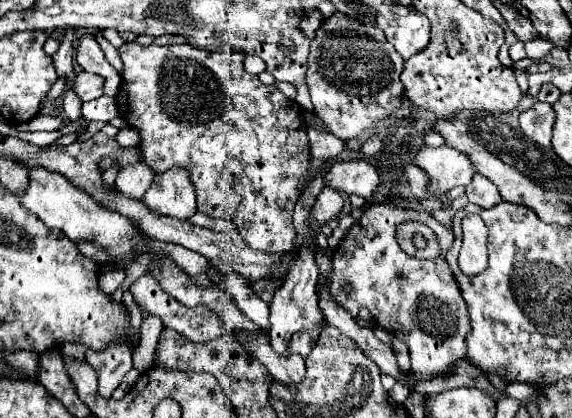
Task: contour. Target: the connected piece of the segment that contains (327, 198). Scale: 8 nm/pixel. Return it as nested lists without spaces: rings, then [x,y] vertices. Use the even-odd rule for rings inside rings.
[[[326,187],[326,189],[322,189],[320,197],[316,199],[308,221],[318,225],[318,227],[324,227],[330,219],[334,219],[342,211],[342,205],[344,205],[342,195],[336,189]]]

